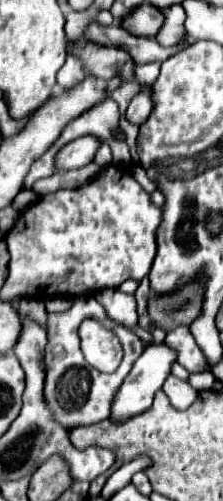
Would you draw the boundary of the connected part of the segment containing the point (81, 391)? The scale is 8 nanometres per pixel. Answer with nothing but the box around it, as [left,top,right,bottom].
[43,296,145,430]

